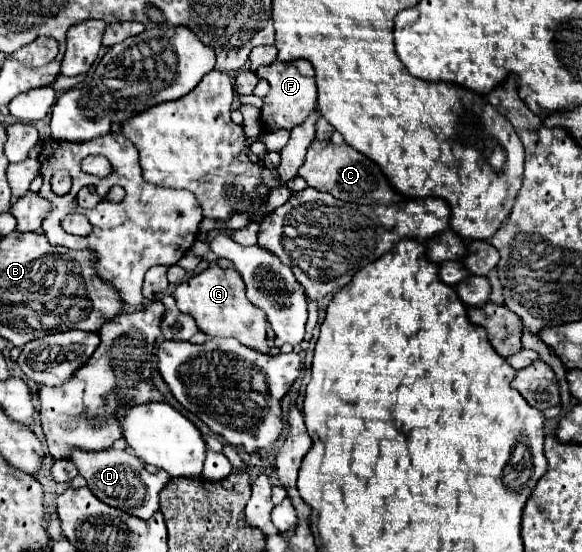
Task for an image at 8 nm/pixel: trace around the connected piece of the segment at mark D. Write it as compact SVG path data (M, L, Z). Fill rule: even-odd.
M106 449L106 451L72 451L70 457L80 475L88 481L90 491L104 503L108 503L110 507L122 509L124 513L130 513L138 519L150 519L158 509L160 509L160 501L158 501L158 493L160 489L170 481L170 477L164 471L156 471L156 473L148 473L144 469L144 463L130 455L128 451L118 451L118 449Z

